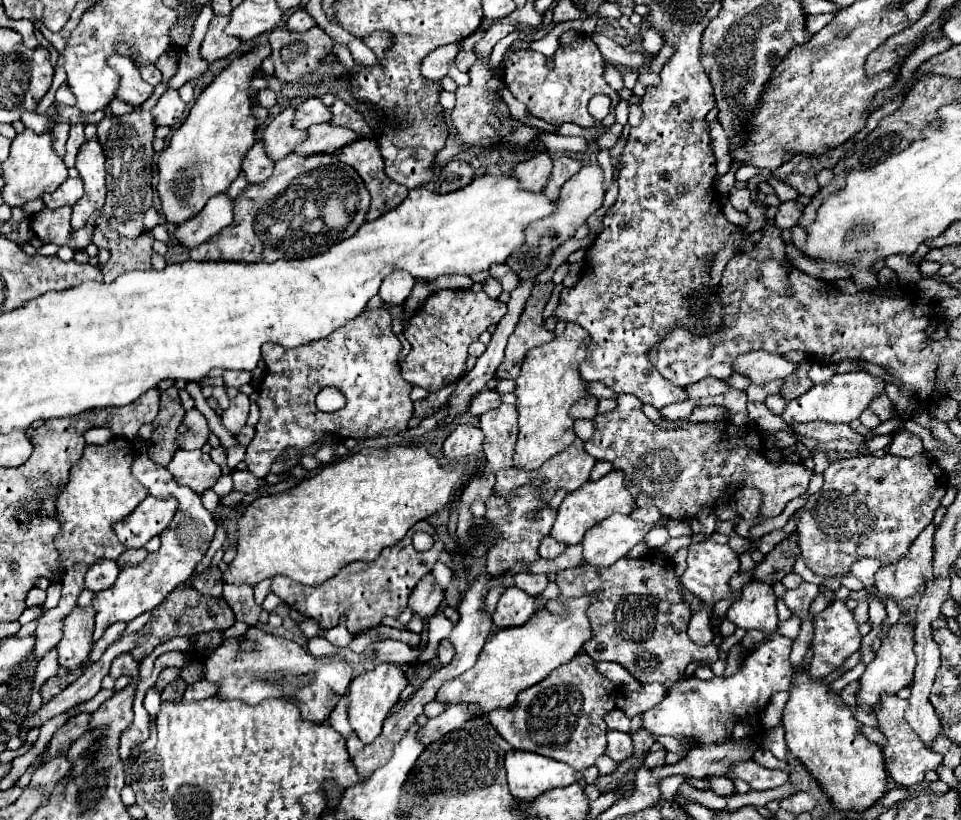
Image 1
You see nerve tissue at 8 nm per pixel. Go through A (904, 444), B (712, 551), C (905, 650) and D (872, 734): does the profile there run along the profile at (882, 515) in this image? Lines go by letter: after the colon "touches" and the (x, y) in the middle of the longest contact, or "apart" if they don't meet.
A: touches (902, 457)
B: apart
C: apart
D: apart

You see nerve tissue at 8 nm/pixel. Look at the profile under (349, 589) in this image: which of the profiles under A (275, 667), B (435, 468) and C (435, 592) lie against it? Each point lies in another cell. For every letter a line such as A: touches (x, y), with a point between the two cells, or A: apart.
A: apart
B: touches (349, 563)
C: touches (415, 587)

